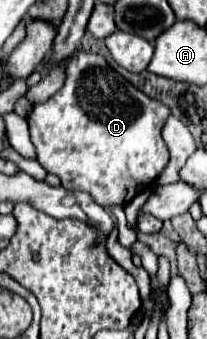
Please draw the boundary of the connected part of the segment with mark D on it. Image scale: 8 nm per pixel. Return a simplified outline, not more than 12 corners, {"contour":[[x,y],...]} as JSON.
{"contour":[[75,56],[27,118],[39,164],[97,204],[165,170],[169,108]]}

